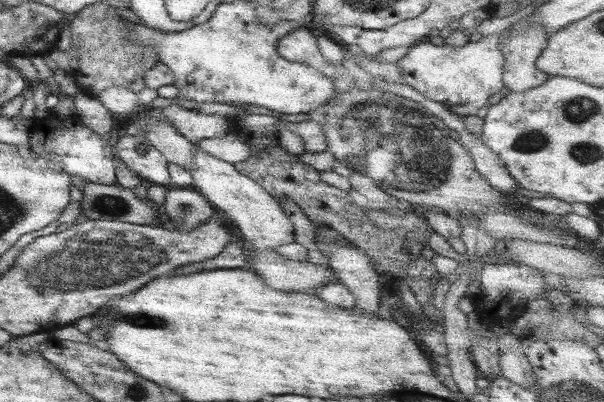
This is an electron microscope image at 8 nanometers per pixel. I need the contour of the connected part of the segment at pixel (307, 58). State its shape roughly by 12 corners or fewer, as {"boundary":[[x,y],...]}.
{"boundary":[[305,27],[294,28],[275,45],[286,61],[320,70],[335,81],[317,38]]}

